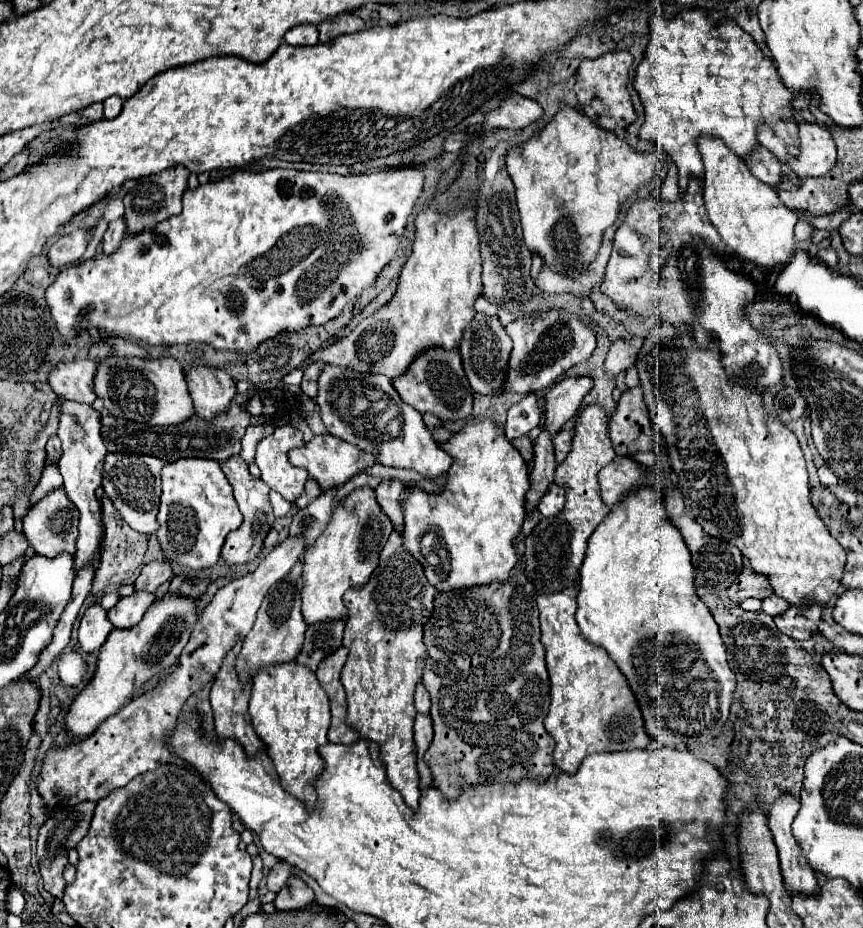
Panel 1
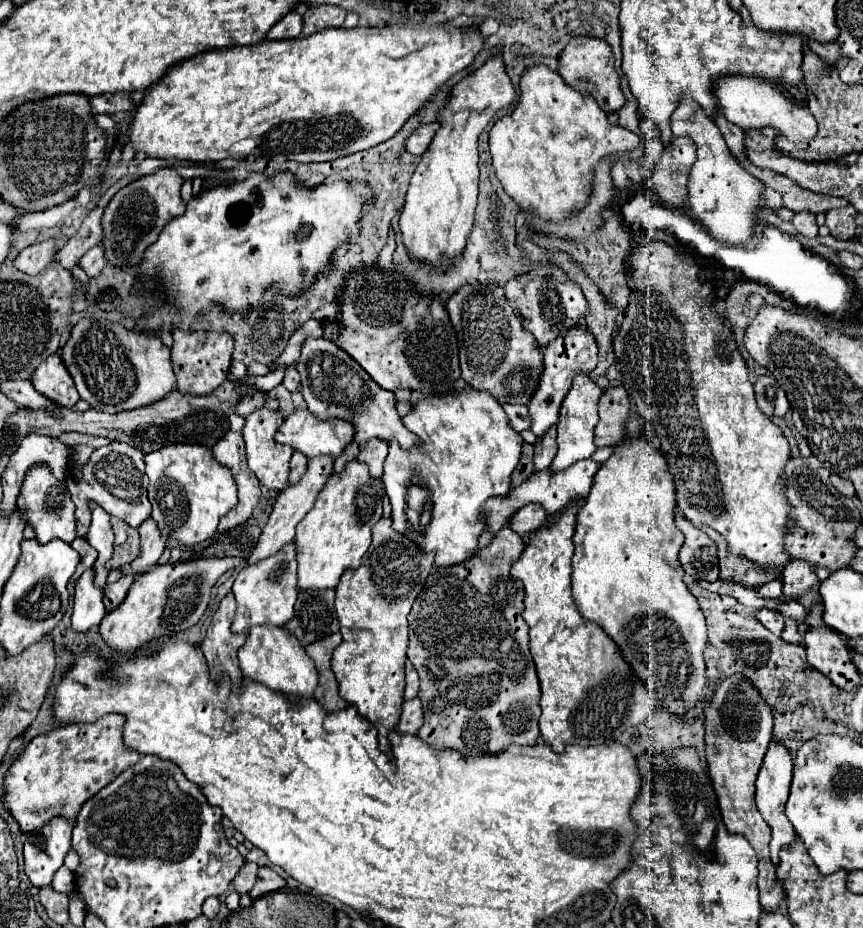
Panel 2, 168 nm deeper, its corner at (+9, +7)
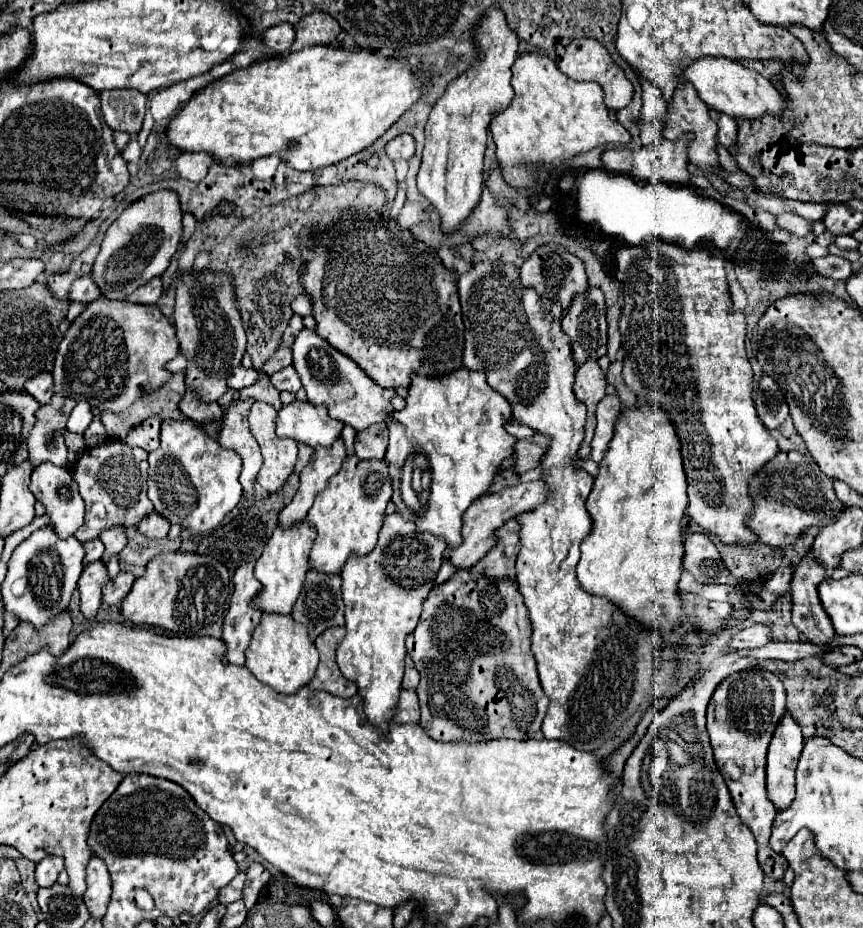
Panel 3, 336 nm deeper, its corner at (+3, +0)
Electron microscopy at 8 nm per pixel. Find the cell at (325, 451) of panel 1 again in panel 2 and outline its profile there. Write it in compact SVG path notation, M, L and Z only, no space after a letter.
M296 409L290 413L276 433L278 443L288 443L296 451L302 451L308 459L316 455L338 457L352 441L354 427L342 419L314 419L308 409Z

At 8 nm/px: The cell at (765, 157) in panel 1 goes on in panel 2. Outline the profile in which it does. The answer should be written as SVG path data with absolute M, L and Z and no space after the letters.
M722 113L714 115L714 123L718 125L718 129L722 131L724 135L724 141L730 149L730 153L736 157L736 159L746 159L746 153L744 153L744 129L740 129L738 125L726 121L726 117Z

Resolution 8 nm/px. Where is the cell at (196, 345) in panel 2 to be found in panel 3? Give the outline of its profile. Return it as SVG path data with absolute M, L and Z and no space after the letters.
M188 272L178 280L174 326L180 340L180 352L190 362L186 366L186 386L194 390L202 402L218 402L228 390L228 378L246 350L246 332L238 314L238 304L230 278L224 274Z

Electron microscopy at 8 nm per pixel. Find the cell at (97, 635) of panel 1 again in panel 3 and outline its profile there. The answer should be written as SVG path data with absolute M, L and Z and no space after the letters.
M102 562L88 564L80 576L78 590L80 590L80 610L84 618L94 620L102 602L102 588L108 582L108 572Z

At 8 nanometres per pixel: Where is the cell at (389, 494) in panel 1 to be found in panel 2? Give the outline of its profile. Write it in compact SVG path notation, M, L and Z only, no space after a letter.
M370 439L370 443L360 447L356 459L368 463L372 477L382 477L382 465L386 455L388 455L388 443L384 439Z

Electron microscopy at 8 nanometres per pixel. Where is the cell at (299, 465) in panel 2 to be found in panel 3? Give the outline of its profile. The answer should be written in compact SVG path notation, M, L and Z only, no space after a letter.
M298 446L298 448L300 448L300 452L298 452L296 468L294 468L294 472L296 472L296 474L300 474L300 472L304 470L304 466L310 462L310 458L312 458L312 454L314 454L314 450L312 450L312 448L308 448L308 446Z

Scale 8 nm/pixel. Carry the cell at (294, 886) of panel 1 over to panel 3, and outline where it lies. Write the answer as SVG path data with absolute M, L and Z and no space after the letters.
M250 864L248 866L248 882L246 882L246 888L244 888L244 896L242 896L242 900L244 900L244 904L248 906L248 910L256 904L256 900L258 900L258 896L260 896L260 892L272 882L272 874L262 866L262 864Z

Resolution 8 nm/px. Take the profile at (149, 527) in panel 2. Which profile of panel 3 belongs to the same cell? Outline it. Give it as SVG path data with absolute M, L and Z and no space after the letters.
M152 512L144 522L140 522L138 530L152 538L152 540L160 540L160 538L166 538L168 536L168 530L170 530L170 522L166 518L160 518L160 514Z

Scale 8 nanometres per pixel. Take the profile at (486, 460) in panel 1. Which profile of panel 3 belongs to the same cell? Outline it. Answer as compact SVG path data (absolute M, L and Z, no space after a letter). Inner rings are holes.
M466 368L456 370L456 374L448 374L448 378L420 378L412 376L412 386L408 388L408 398L406 398L406 408L402 412L394 412L394 422L388 424L390 428L390 444L386 450L386 464L390 468L390 480L392 480L392 502L396 504L396 512L402 514L404 520L412 520L416 524L416 530L420 532L430 532L436 538L444 538L448 546L456 548L462 544L462 516L474 504L474 500L482 498L488 494L492 480L498 476L500 466L506 458L514 454L516 448L516 438L506 432L506 424L512 418L512 410L508 400L492 392L490 386L486 384L486 378L482 372L470 372ZM412 454L424 454L430 462L432 468L432 488L430 488L430 504L426 512L414 514L402 498L400 498L400 472L408 456Z

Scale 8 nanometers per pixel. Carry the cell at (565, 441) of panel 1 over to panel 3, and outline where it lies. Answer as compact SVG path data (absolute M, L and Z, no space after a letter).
M536 434L536 438L528 438L528 440L518 440L516 442L516 470L528 472L540 466L540 460L544 456L544 452L548 450L548 442L550 438L544 434Z

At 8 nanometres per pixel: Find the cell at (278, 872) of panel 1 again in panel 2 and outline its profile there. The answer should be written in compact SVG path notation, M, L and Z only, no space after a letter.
M244 863L244 867L238 871L238 875L234 877L232 885L236 893L248 893L258 877L258 865L256 863Z

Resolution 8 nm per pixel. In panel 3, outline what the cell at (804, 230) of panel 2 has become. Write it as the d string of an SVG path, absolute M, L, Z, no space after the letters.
M784 212L784 214L780 214L780 216L778 216L778 228L788 230L788 232L792 232L792 234L796 234L796 236L808 236L808 234L812 232L810 222L804 220L802 216L794 214L794 212Z

